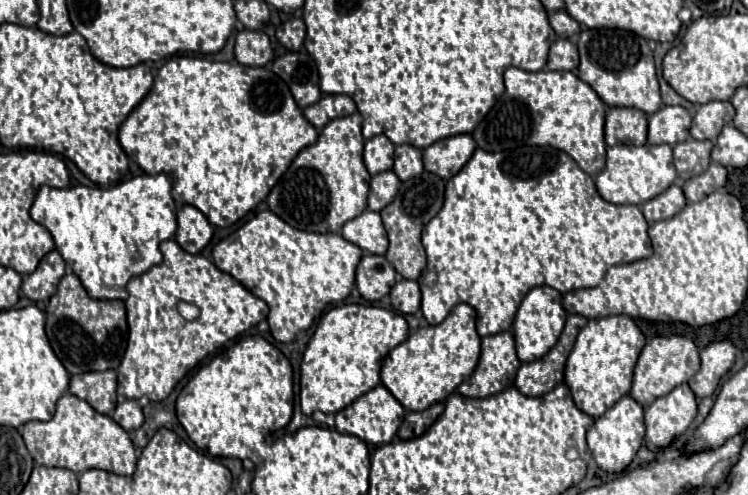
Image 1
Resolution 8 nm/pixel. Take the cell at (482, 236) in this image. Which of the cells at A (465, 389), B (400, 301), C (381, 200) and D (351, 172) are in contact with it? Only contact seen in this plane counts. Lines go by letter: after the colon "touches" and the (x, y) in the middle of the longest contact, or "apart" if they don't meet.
A: touches (495, 333)
B: touches (420, 294)
C: apart
D: apart

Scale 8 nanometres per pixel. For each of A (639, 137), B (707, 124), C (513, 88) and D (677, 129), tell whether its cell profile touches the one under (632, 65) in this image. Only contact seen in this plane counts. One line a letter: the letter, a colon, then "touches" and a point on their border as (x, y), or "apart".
A: touches (629, 107)
B: apart
C: touches (592, 88)
D: touches (655, 111)

